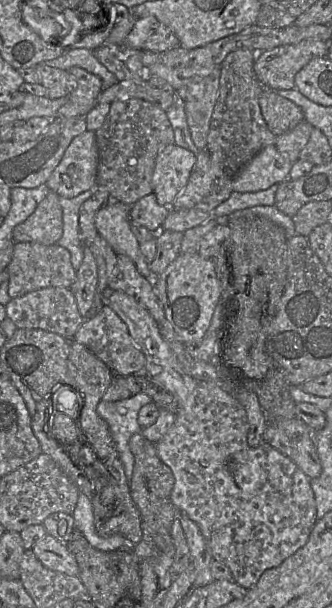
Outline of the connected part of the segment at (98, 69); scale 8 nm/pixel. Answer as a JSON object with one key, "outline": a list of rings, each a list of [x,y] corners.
{"outline":[[[68,49],[62,55],[54,59],[47,60],[42,64],[63,70],[69,70],[72,67],[83,68],[98,76],[103,82],[103,87],[111,86],[117,82],[116,77],[97,60],[93,51],[90,49]]]}

